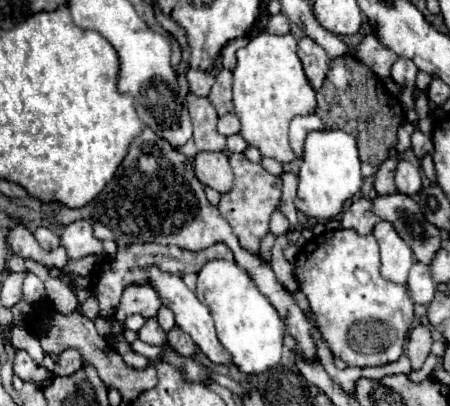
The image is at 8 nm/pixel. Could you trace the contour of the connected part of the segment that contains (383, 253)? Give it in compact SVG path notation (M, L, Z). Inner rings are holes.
M380 222L374 228L374 238L380 246L380 258L382 258L382 276L390 278L394 284L406 284L408 270L416 262L412 248L396 234L392 224Z

